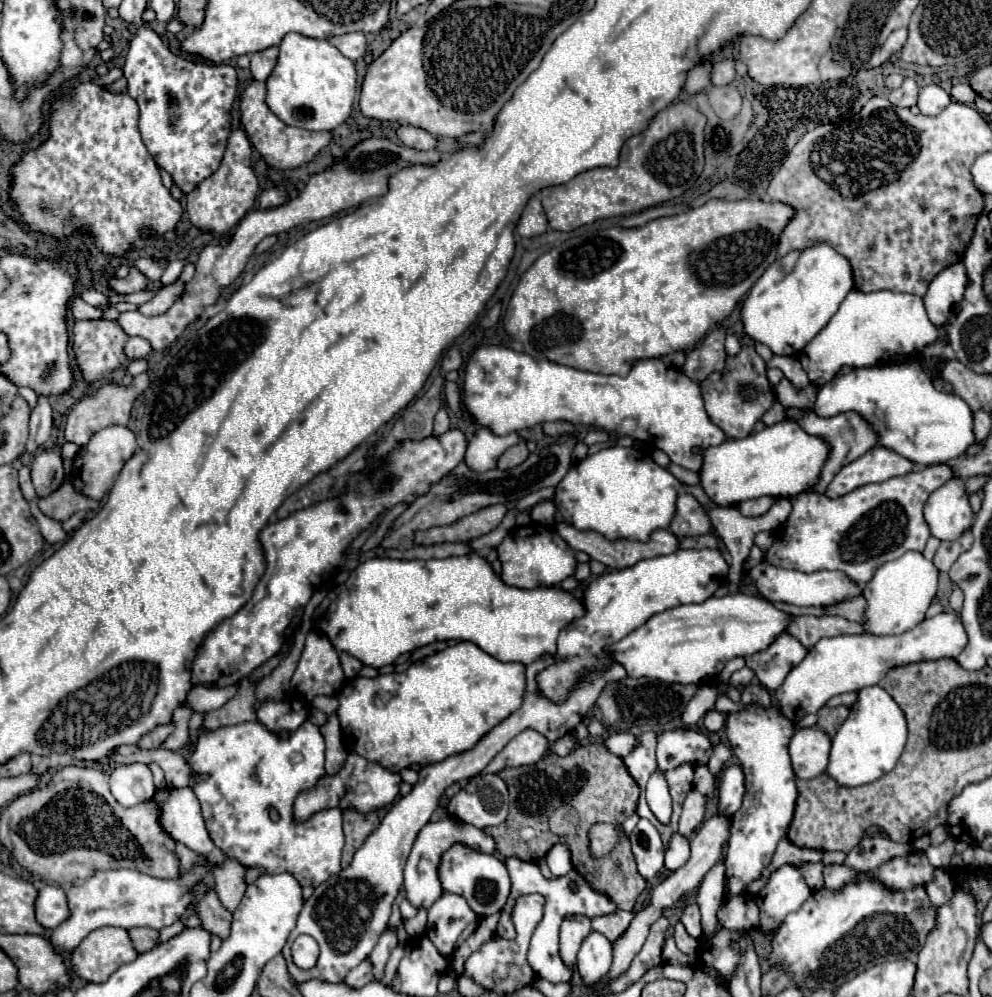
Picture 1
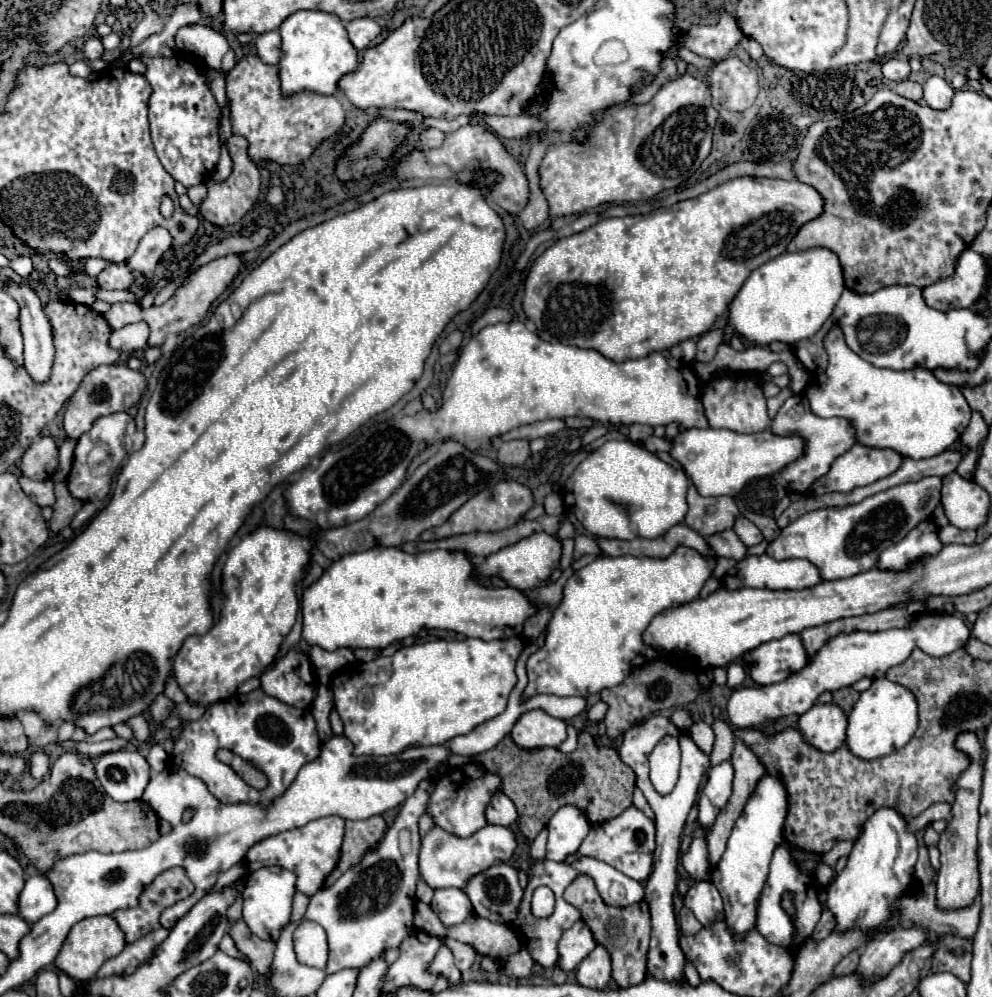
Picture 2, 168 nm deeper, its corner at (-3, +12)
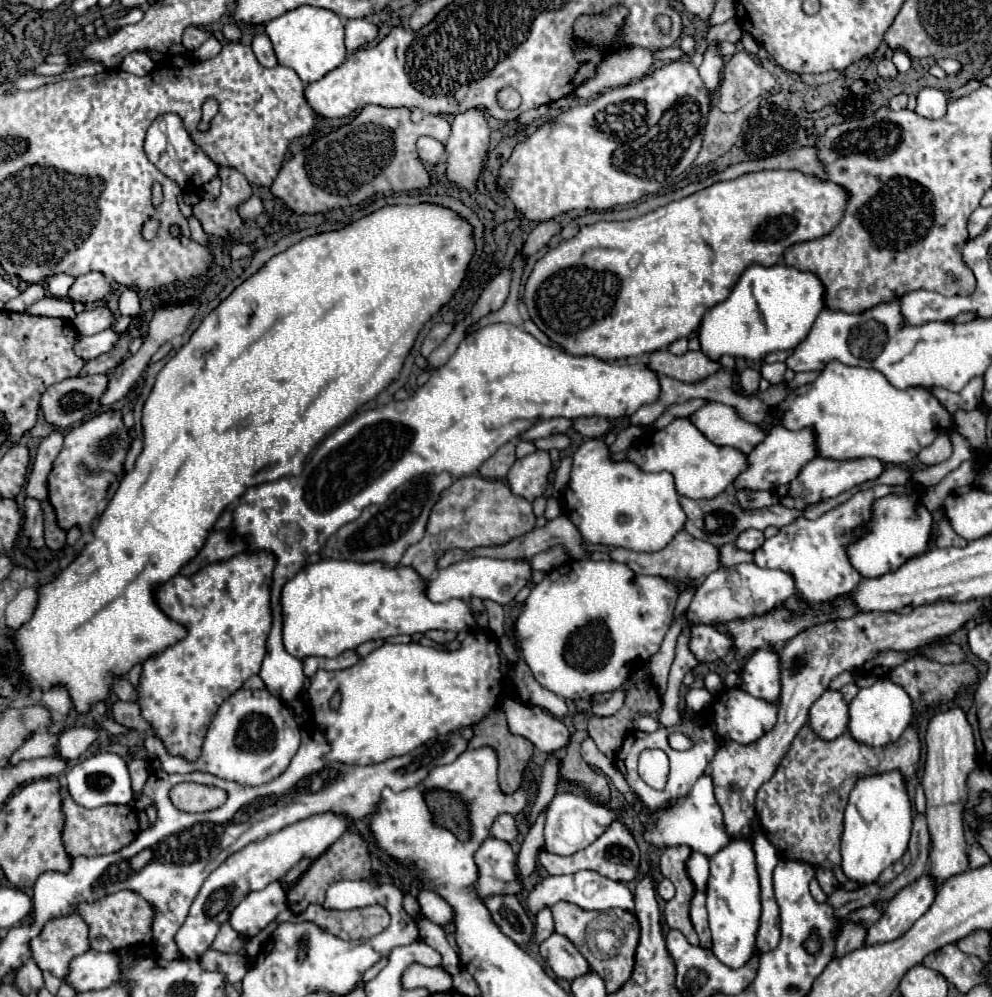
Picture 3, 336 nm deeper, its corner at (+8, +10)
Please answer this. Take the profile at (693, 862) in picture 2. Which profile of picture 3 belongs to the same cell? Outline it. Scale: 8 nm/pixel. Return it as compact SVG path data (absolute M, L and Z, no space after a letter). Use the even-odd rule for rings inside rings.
M693 852L689 862L687 862L687 872L689 872L689 878L693 880L695 888L699 892L705 892L707 890L707 878L709 878L709 860L703 854Z

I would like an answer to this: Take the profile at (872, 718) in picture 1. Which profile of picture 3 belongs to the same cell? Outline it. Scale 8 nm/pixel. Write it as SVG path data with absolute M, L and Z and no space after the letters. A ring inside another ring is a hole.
M879 678L873 686L861 688L849 704L849 732L857 742L863 742L867 746L885 746L889 742L895 742L911 724L911 718L913 702L909 694L889 678Z

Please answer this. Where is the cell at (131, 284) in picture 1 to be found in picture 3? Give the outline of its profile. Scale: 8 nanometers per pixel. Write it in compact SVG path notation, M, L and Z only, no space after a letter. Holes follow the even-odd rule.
M89 272L85 276L75 278L73 286L67 292L67 298L73 302L97 302L109 294L109 282L101 272Z

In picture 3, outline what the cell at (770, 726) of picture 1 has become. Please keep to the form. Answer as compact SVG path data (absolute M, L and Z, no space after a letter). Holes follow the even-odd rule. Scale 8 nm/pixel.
M747 838L731 840L721 852L709 858L711 876L707 884L707 912L713 936L713 954L729 968L741 968L757 952L755 936L759 930L761 902L759 878L755 870L755 854Z

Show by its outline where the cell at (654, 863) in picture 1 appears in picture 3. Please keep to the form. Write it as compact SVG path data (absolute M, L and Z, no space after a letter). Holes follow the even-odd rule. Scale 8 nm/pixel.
M613 822L605 830L605 834L601 834L589 848L579 850L573 856L555 856L555 854L549 854L549 852L543 850L539 854L539 862L541 862L541 866L551 876L557 876L557 874L575 874L579 870L593 870L593 872L599 872L601 876L611 878L611 880L617 880L617 882L631 882L637 876L641 858L639 858L637 842L631 836L631 832L627 830L627 826L623 822Z

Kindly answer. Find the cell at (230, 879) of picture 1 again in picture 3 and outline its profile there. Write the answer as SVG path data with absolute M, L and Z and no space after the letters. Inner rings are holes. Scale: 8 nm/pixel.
M225 922L225 924L221 926L221 930L219 930L219 934L215 936L211 948L213 948L213 950L221 950L221 952L225 952L225 954L231 954L231 952L237 950L237 944L239 944L239 942L243 942L243 936L237 934L237 932L229 926L229 922Z

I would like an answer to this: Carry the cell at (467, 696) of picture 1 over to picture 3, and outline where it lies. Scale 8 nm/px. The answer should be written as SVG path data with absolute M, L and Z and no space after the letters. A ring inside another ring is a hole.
M471 632L463 640L463 646L453 652L441 652L417 642L383 644L351 668L339 672L317 670L317 674L309 678L311 684L307 694L315 728L331 746L329 754L325 754L325 760L357 766L377 764L395 756L403 756L439 734L449 734L479 722L491 708L499 704L505 686L505 678L499 672L499 656L495 650L497 640L491 632ZM335 690L341 692L339 708L329 706Z

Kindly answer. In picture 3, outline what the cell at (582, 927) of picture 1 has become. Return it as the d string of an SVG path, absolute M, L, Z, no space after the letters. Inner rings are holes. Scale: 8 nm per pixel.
M553 932L541 942L541 956L549 962L551 970L565 980L575 980L581 974L589 974L589 964L583 954L569 942L569 938Z

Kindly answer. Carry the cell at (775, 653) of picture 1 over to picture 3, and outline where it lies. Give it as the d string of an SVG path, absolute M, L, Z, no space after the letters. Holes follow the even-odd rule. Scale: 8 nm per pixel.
M771 650L755 652L741 670L743 684L739 686L747 694L777 704L781 684L779 684L779 656Z

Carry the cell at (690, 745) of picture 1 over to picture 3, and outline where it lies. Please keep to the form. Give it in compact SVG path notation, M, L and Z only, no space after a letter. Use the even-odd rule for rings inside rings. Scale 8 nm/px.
M645 750L639 756L639 776L655 790L663 790L669 776L669 758L663 750Z

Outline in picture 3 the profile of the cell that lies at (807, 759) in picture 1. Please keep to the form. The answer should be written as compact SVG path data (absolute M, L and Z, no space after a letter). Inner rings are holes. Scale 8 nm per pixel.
M827 690L809 712L809 726L823 738L835 740L847 730L849 706L839 690Z

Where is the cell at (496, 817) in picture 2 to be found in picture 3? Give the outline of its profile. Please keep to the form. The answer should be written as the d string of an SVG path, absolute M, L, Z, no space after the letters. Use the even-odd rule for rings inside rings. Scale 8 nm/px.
M501 814L501 816L497 816L497 820L493 822L493 828L491 828L491 834L493 834L493 838L511 844L511 842L519 836L515 818L513 818L511 814Z

